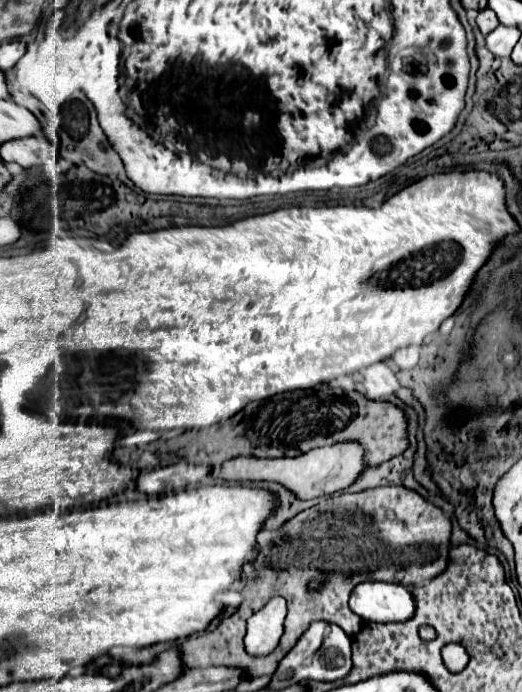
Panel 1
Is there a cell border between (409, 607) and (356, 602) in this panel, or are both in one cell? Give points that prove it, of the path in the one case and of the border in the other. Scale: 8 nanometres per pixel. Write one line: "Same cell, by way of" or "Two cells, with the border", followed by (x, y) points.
Same cell, by way of (382, 611)

